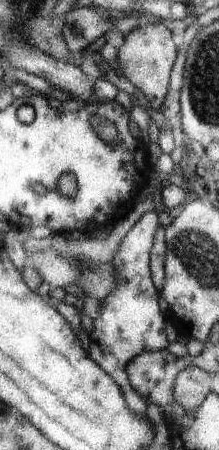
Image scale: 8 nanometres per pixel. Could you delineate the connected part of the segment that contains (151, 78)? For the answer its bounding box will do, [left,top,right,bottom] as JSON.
[117,21,179,111]

